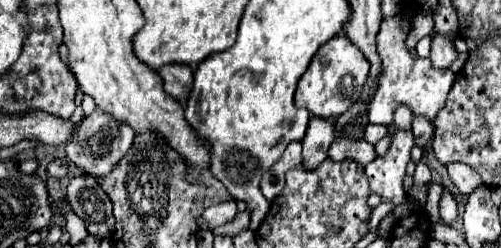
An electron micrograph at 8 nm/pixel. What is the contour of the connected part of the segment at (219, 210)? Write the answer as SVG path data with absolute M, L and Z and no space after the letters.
M234 199L222 201L222 203L216 203L216 205L208 207L202 213L198 225L200 225L200 229L214 229L214 227L220 227L220 225L232 221L236 213L238 213L238 209L236 209L236 201Z

